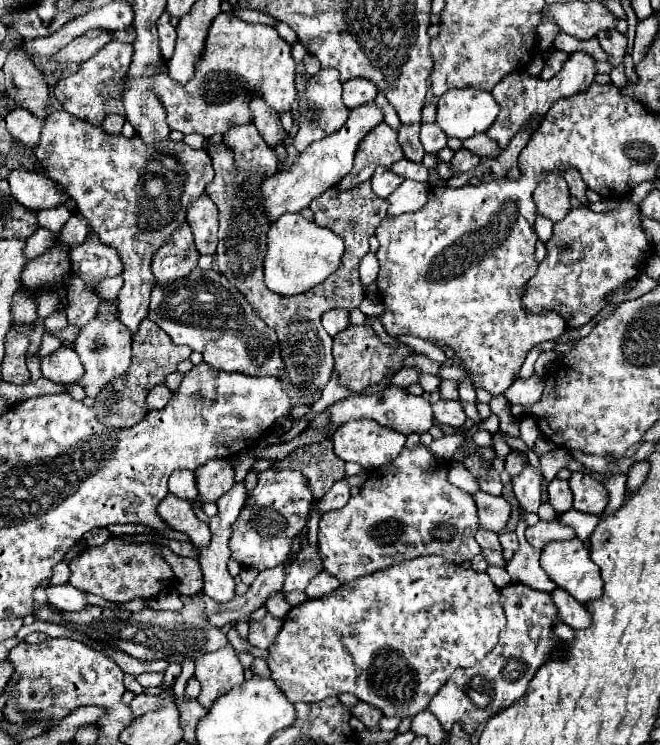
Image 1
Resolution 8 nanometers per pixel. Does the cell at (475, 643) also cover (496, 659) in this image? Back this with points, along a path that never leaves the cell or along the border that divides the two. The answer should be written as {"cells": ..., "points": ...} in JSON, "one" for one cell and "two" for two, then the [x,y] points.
{"cells":"two","points":[[452,675],[456,669],[472,667],[472,665],[480,662],[492,651],[498,644],[500,631],[506,627],[506,617]]}

